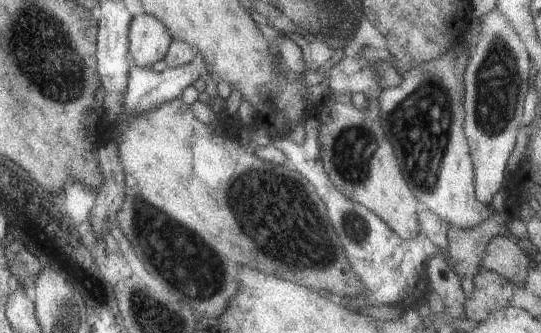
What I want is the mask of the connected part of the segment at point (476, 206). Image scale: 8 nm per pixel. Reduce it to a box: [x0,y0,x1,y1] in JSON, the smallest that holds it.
[378,44,494,229]

